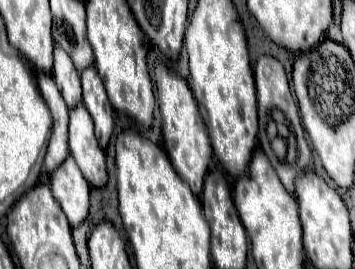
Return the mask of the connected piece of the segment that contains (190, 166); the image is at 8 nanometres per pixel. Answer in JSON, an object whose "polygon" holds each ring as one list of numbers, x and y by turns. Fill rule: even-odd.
{"polygon":[[162,62,154,68,154,82,156,82,156,96,162,114,162,136,164,136,164,150,174,166,174,170,188,182,190,190,198,196,202,192,204,174,208,170,212,158,212,146,208,142,208,132,204,130,202,116,198,114,196,100,192,98,192,90,178,74,170,72]]}

